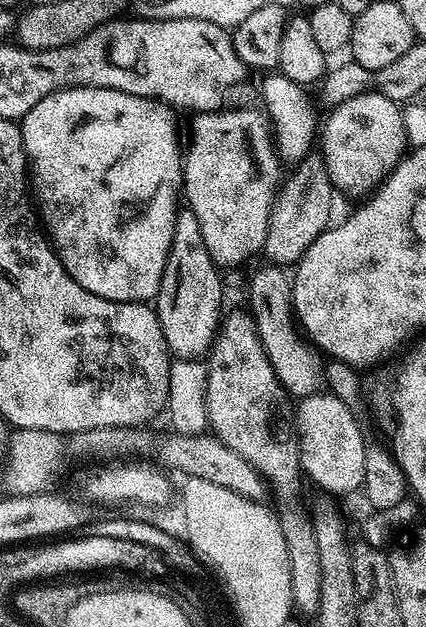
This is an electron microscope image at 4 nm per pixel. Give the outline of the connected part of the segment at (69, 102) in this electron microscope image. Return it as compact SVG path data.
M69 87L63 91L52 92L48 97L44 97L44 101L40 101L40 105L32 105L32 109L20 120L28 175L32 180L32 195L36 200L36 211L40 216L41 226L58 254L59 261L62 262L62 268L85 291L96 293L96 297L104 297L117 303L145 303L157 296L164 265L168 261L172 245L175 217L180 210L184 151L180 143L178 147L178 127L174 124L174 115L171 107L159 99L145 99L139 95L103 87Z

